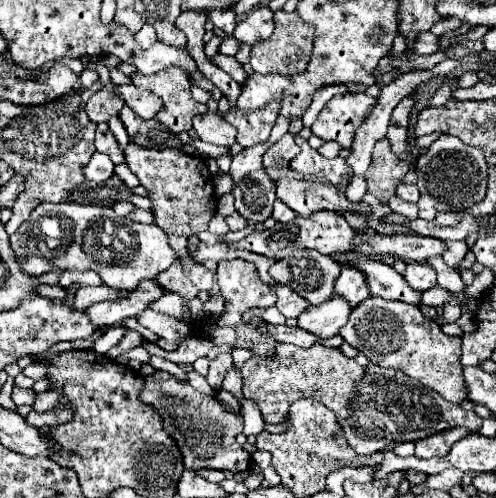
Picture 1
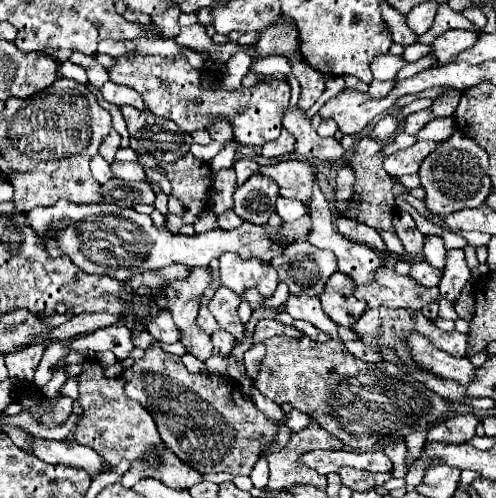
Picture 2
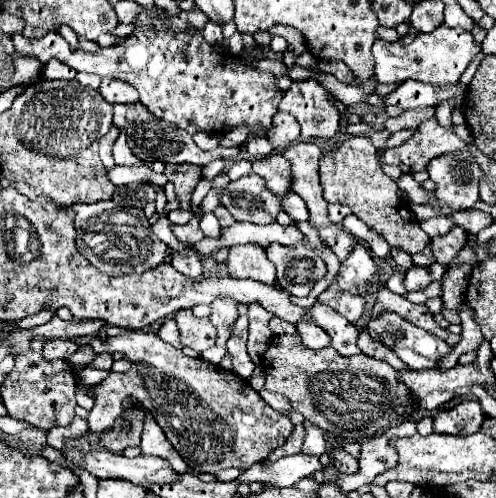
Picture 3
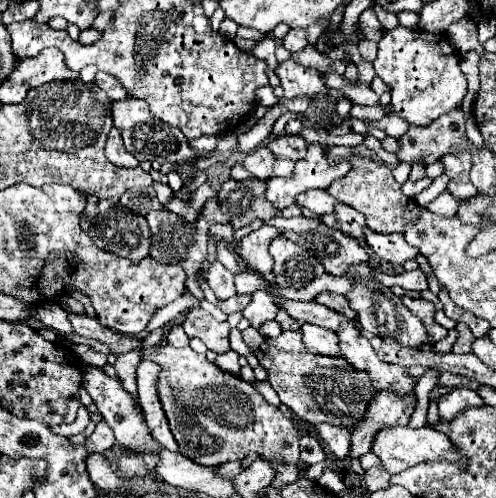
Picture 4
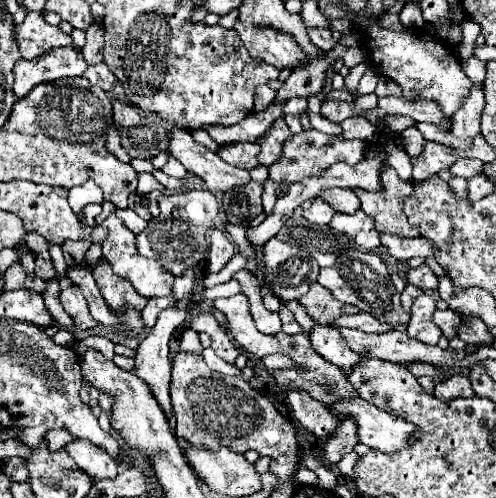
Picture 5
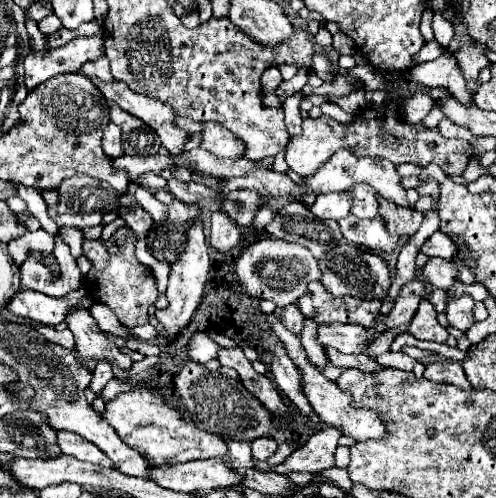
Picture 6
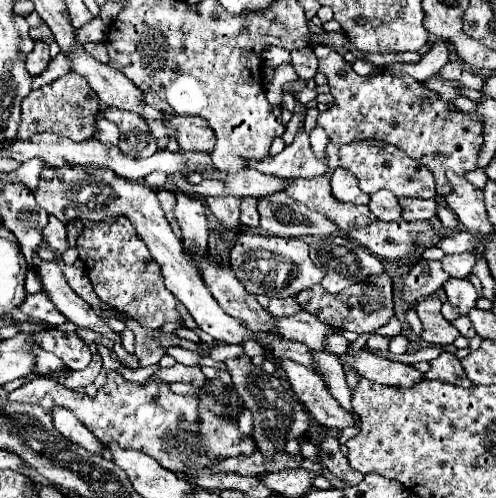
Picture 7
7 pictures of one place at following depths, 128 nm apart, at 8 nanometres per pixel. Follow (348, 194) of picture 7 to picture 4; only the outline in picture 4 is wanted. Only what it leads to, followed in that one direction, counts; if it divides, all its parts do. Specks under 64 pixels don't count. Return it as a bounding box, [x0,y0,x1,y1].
[264,216,320,236]

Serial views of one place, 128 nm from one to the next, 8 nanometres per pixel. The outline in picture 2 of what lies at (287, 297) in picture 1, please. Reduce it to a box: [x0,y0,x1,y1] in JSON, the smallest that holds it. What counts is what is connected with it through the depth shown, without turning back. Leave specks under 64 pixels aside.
[284,294,340,340]

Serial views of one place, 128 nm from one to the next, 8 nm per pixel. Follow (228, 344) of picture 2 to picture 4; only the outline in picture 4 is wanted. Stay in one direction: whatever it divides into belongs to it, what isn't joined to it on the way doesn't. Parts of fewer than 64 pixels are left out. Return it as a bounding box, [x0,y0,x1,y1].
[206,260,236,300]

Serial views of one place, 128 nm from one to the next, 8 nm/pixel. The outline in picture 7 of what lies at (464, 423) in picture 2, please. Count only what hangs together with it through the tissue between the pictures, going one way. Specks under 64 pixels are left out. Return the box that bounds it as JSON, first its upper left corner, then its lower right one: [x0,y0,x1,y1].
[424,352,470,388]

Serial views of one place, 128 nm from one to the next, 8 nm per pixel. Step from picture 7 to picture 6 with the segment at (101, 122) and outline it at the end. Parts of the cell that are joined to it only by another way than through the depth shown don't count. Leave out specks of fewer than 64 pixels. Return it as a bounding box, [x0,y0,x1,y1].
[102,124,124,158]

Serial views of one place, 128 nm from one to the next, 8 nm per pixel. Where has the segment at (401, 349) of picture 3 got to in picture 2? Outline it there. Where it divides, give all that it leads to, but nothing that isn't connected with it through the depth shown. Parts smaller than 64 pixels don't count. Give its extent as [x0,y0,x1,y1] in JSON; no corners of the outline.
[408,336,474,384]

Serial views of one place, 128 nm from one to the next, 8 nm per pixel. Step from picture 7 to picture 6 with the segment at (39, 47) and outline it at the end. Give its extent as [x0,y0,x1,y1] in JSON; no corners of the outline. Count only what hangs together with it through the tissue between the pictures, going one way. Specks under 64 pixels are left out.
[24,36,104,90]

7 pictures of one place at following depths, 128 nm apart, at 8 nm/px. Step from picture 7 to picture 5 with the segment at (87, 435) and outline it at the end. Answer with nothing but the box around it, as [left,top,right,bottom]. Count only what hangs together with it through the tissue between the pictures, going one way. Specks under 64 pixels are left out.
[66,440,118,480]

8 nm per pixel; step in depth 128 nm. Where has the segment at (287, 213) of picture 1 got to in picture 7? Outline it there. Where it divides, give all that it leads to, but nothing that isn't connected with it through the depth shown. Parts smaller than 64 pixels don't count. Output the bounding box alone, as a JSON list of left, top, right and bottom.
[368,190,400,222]

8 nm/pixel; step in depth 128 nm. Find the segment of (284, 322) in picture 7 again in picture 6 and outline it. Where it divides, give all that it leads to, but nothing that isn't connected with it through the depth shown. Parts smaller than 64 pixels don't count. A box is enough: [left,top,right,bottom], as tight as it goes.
[318,324,380,354]

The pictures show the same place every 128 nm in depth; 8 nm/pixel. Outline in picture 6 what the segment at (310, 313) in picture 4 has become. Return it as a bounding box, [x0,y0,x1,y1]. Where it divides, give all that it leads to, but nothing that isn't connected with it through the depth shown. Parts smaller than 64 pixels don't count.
[376,280,426,330]

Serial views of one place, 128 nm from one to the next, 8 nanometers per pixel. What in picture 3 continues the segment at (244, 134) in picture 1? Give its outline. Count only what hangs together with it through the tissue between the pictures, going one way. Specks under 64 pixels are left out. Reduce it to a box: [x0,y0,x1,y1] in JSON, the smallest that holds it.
[12,8,284,136]

